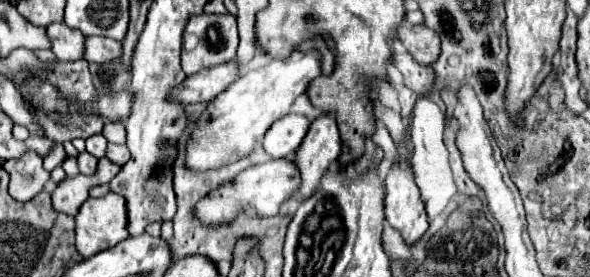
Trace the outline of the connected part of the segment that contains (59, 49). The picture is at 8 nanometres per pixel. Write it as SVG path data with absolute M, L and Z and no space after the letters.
M54 23L46 29L52 51L58 61L78 61L82 57L82 49L86 49L86 37L78 33L78 29L70 29L66 23Z

